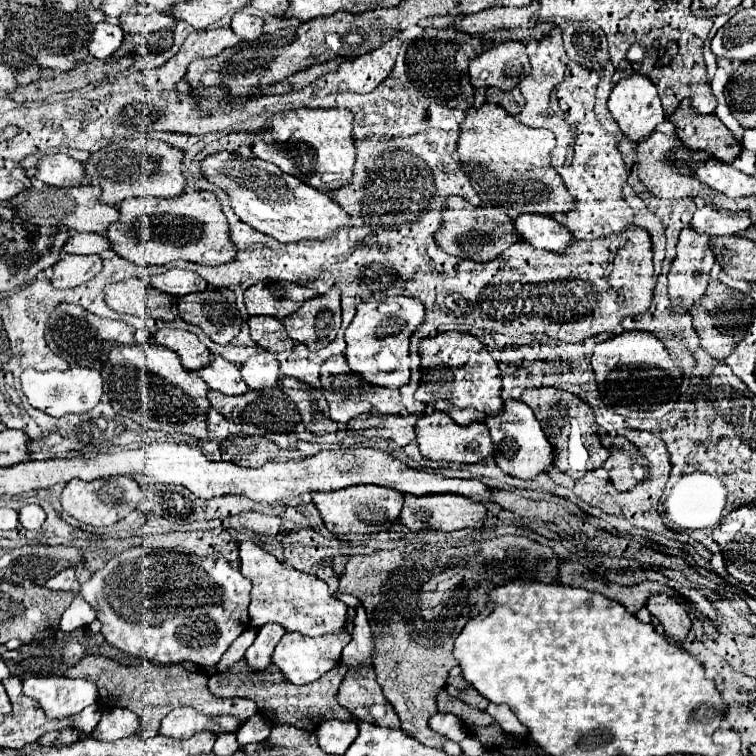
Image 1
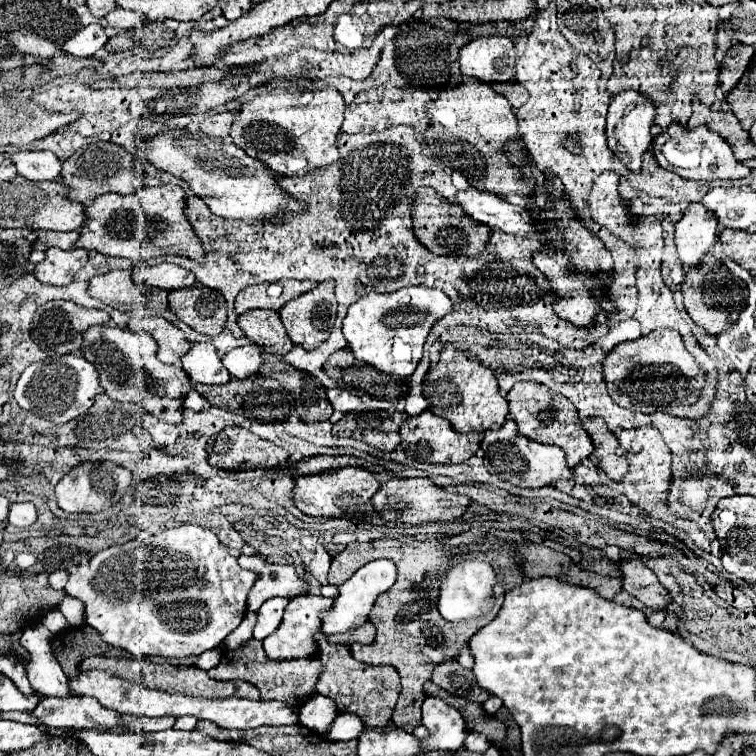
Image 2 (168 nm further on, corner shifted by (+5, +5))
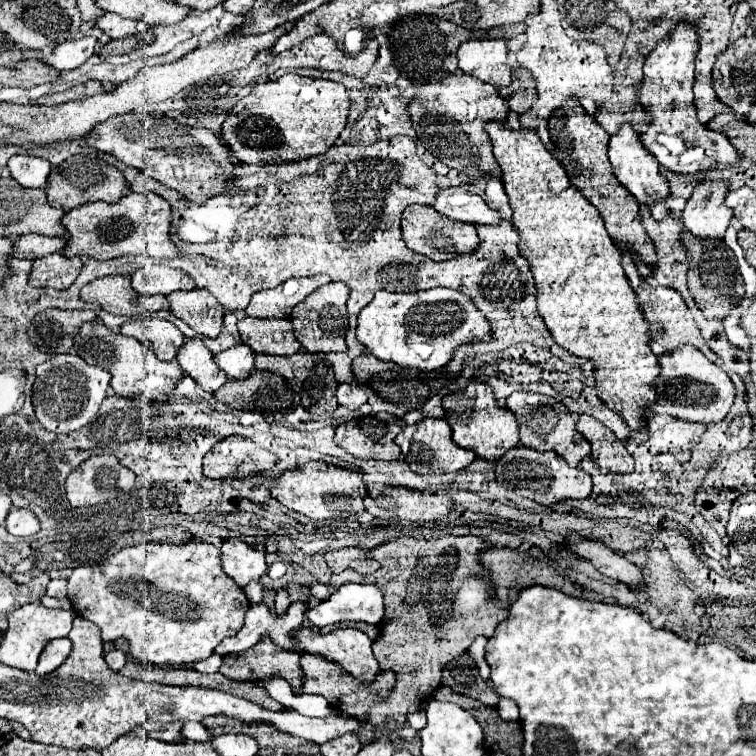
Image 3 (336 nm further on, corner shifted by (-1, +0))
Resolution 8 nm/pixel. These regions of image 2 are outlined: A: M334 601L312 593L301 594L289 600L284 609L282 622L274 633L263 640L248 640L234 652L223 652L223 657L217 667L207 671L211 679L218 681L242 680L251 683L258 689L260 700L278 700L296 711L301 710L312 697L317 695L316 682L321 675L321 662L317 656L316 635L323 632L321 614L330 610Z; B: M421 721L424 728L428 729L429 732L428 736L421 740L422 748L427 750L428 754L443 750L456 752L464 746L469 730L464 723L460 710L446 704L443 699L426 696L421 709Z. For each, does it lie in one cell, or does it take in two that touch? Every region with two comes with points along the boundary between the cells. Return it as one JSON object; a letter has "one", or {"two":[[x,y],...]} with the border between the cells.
{"A":{"two":[[263,640],[262,647],[265,654],[274,660],[294,660],[316,656]]},"B":"one"}

